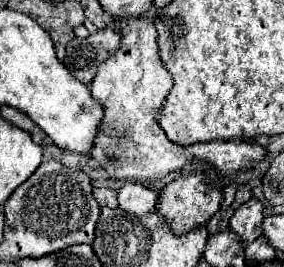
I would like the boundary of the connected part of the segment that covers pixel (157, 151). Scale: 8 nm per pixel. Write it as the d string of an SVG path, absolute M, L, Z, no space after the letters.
M130 17L108 19L108 27L120 33L120 47L100 63L96 77L90 83L90 91L94 99L104 103L104 121L92 149L92 157L110 177L150 183L152 179L160 179L170 171L180 171L196 161L210 163L220 175L234 175L236 171L254 167L264 159L266 149L248 141L208 141L188 147L170 143L162 127L156 123L164 97L172 89L172 79L158 53L158 31L154 23L148 23L142 17Z

